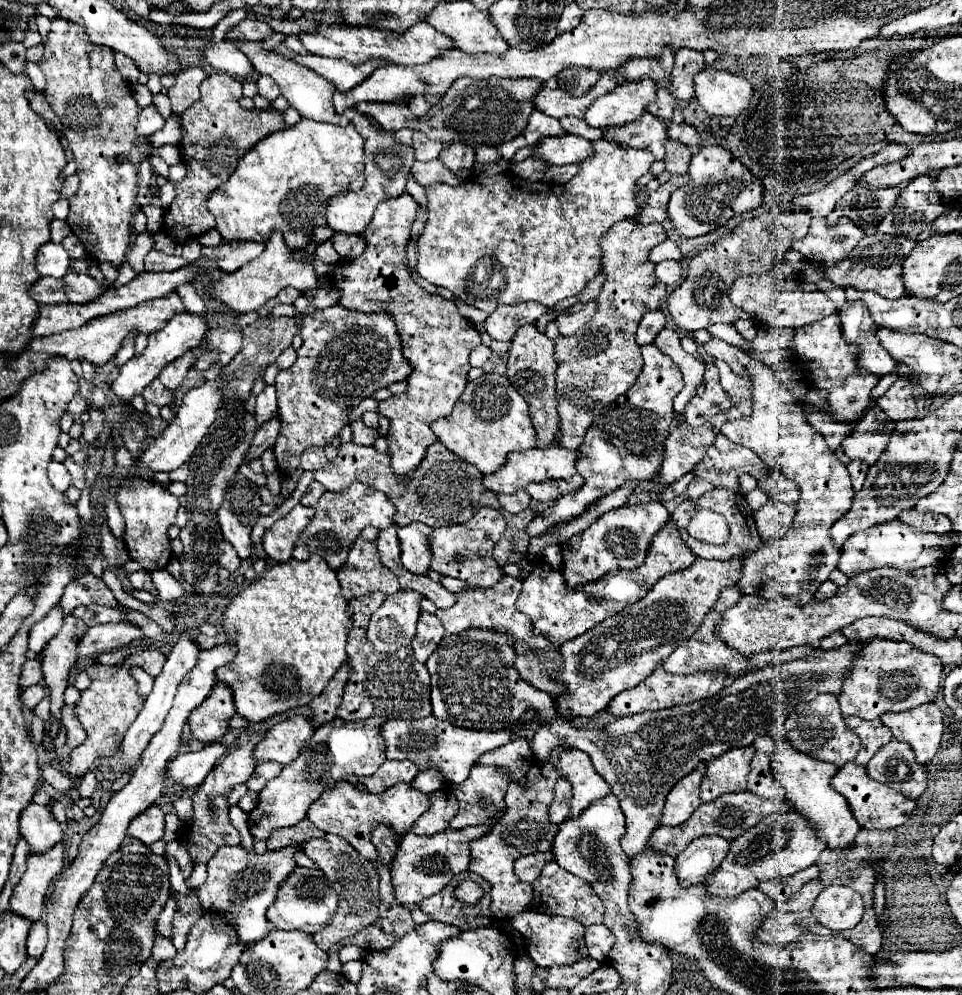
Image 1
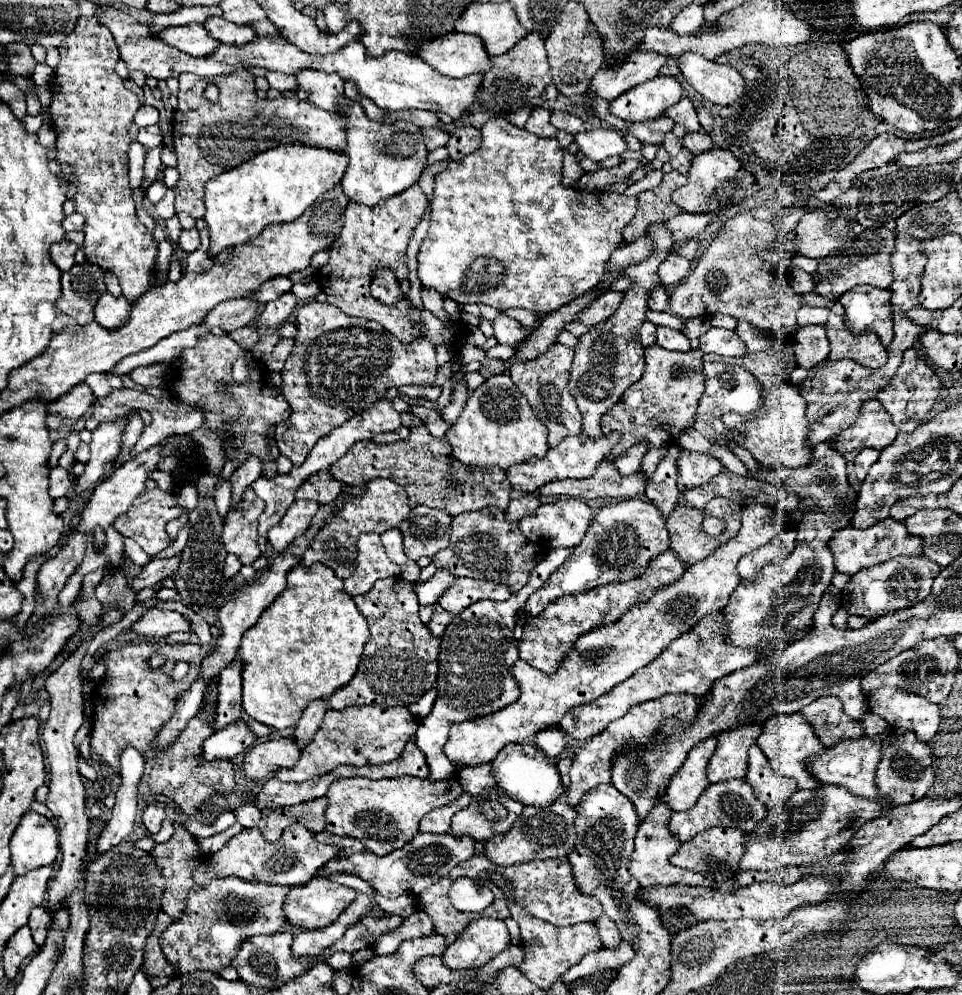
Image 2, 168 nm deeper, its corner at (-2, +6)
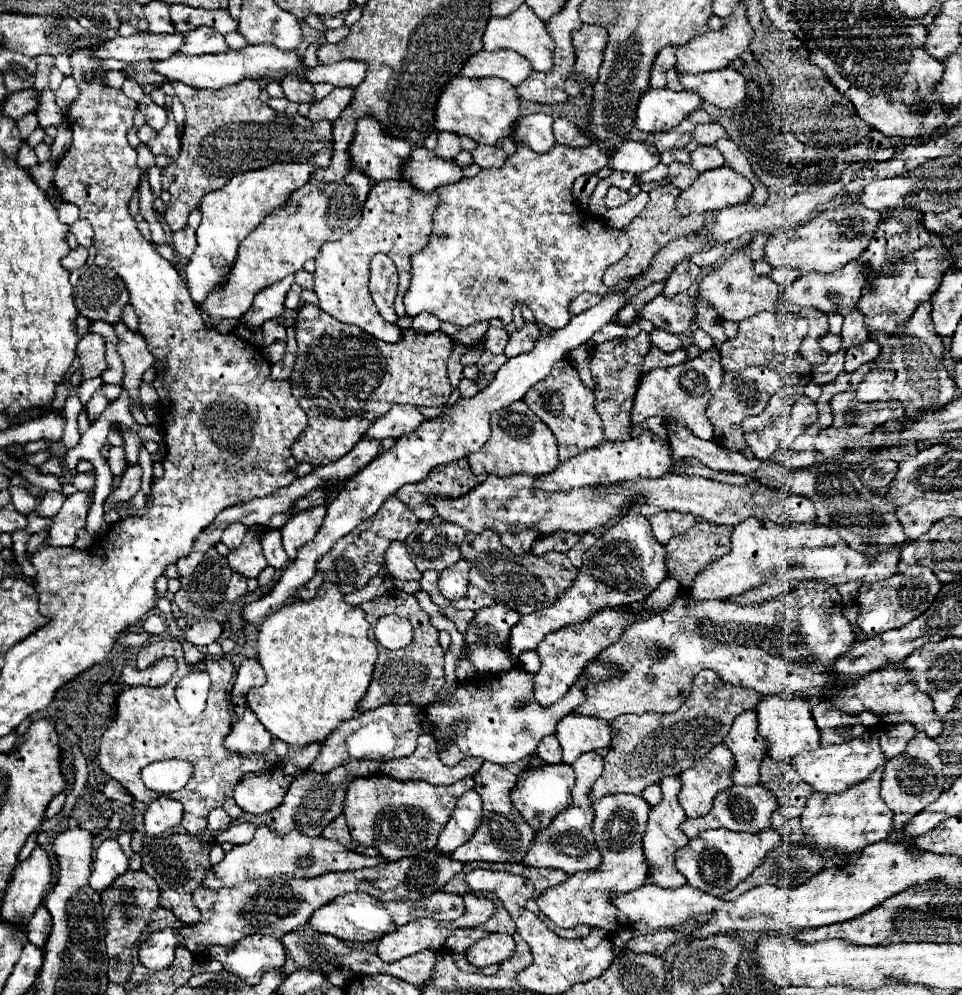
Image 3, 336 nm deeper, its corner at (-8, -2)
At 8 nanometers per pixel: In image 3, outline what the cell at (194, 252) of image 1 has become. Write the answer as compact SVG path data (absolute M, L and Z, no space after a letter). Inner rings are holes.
M185 226L183 230L179 230L179 232L173 232L173 234L171 234L169 244L175 248L175 252L177 252L179 256L189 258L189 256L193 256L195 246L197 246L197 242L195 242L195 232L193 232L191 228L187 228L187 226Z

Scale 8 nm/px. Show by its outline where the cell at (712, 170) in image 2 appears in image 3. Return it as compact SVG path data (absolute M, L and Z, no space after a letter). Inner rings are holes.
M721 166L699 174L695 184L691 184L689 190L683 190L677 198L677 210L683 216L721 210L749 200L751 194L753 186L745 176L733 172L729 166Z

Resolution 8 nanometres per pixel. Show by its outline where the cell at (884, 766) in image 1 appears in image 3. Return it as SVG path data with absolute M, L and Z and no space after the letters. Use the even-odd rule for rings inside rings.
M917 732L909 740L905 752L887 760L883 770L883 780L881 780L881 798L895 814L893 828L903 828L905 822L909 822L917 812L925 810L945 790L945 776L941 770L943 764L939 758L939 746L923 732Z

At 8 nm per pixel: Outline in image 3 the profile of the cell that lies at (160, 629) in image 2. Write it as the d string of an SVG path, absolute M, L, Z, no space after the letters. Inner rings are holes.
M201 620L191 624L191 628L185 630L185 640L195 646L209 646L211 642L217 642L221 636L223 626L215 620Z

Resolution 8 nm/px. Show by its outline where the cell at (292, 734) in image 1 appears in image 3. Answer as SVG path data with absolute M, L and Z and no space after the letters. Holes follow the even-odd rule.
M275 766L255 776L243 778L235 788L235 802L241 810L251 814L263 814L281 804L293 776L285 776L283 768Z

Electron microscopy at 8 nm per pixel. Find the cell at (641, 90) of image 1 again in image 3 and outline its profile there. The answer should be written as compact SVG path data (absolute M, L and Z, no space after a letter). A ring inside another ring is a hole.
M647 88L645 94L641 94L637 110L635 110L635 128L647 134L667 132L675 128L685 116L695 112L699 106L701 106L701 98L695 92L689 92L689 90L675 92L669 88Z

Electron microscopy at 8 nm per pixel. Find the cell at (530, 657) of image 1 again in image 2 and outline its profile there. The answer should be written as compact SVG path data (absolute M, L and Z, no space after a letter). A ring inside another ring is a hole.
M459 578L455 582L455 588L449 588L441 598L439 606L447 612L461 614L467 606L471 606L477 600L489 598L509 598L511 592L505 584L489 582L489 580L473 580L473 578Z

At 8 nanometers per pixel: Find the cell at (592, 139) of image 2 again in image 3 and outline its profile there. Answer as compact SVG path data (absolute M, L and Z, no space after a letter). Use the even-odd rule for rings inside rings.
M625 140L621 148L615 148L609 156L609 168L631 172L631 174L643 174L651 170L659 162L659 154L655 148L643 144L643 142L629 142Z

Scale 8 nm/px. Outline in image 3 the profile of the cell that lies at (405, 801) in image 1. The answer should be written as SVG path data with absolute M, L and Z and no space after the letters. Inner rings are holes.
M365 776L349 784L343 814L357 844L377 848L385 860L401 860L435 848L437 836L451 818L457 800L473 786L473 778L463 778L451 786L431 786L417 780L399 782L387 776Z

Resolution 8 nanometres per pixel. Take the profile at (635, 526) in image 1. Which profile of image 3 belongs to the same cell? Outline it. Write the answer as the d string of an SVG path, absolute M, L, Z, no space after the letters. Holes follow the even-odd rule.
M633 512L623 514L603 536L597 538L589 552L585 552L583 566L579 568L577 580L573 580L569 586L569 592L563 592L547 610L521 616L521 620L513 626L509 636L511 656L517 658L523 650L535 650L549 632L555 632L567 624L583 622L597 610L633 604L647 598L659 586L659 582L667 578L665 546L651 534L649 518Z

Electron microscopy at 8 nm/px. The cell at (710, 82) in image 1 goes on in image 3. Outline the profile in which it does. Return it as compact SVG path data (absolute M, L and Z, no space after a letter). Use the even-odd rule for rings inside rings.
M721 68L701 74L683 72L679 74L679 80L685 90L697 92L703 100L719 108L733 108L747 94L745 78L733 68Z

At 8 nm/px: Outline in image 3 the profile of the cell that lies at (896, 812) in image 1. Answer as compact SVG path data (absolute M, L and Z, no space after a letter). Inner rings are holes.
M869 730L859 738L853 738L845 744L833 744L833 746L821 746L813 752L803 752L791 758L791 764L799 772L799 776L815 790L815 792L841 792L845 788L851 788L853 784L861 784L869 774L873 774L877 768L881 768L887 762L885 754L879 746L877 732Z

